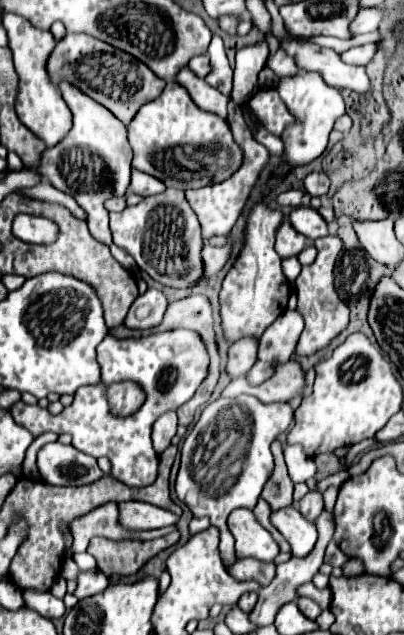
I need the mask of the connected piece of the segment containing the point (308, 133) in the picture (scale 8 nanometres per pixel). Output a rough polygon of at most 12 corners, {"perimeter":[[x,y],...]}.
{"perimeter":[[316,72],[282,78],[278,94],[298,122],[286,130],[282,164],[290,168],[326,150],[334,120],[346,114],[340,92]]}

